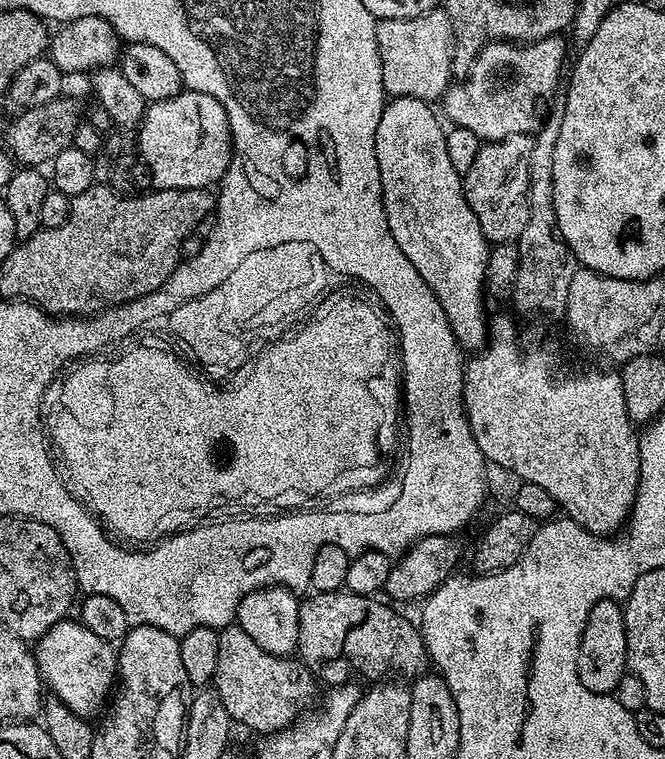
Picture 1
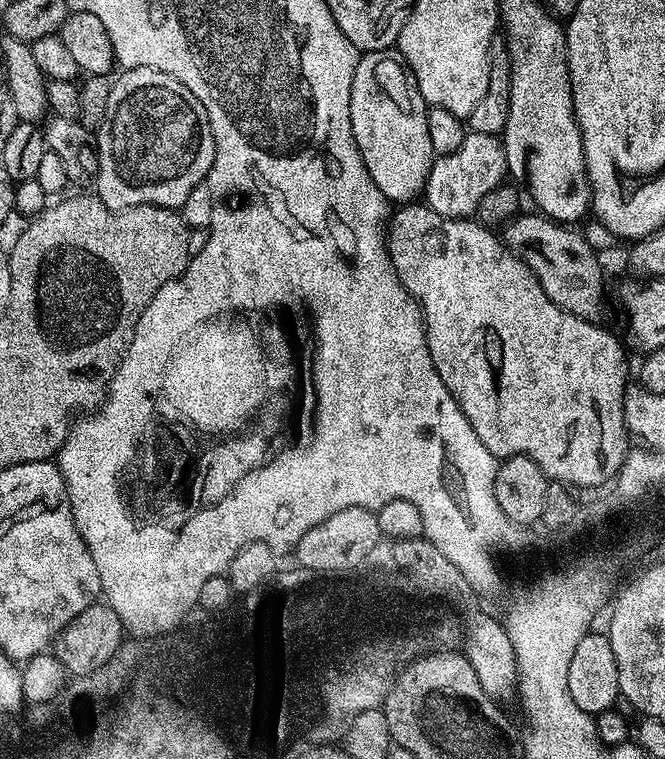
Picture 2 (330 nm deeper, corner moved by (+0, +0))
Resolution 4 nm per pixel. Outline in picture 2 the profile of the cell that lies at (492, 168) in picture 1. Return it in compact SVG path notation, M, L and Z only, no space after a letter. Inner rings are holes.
M469 131L456 150L448 156L436 156L433 159L422 196L428 208L438 214L448 216L451 220L468 218L475 213L478 202L482 202L482 198L486 198L494 186L505 183L508 175L501 137Z

